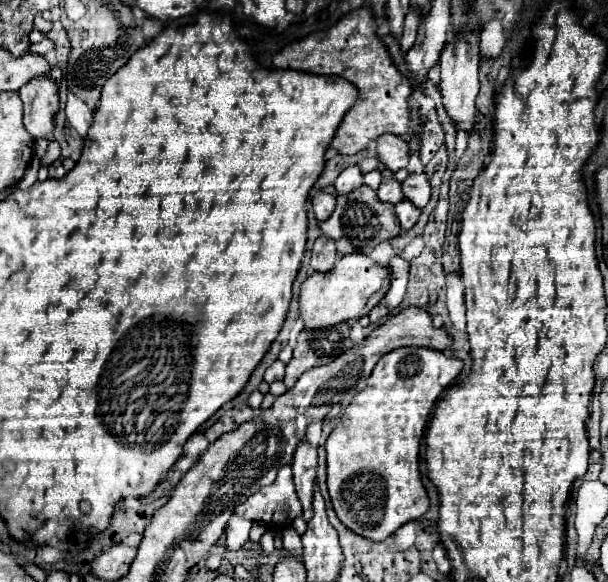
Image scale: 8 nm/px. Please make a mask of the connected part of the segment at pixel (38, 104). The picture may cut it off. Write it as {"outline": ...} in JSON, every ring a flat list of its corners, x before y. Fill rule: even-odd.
{"outline":[[33,78,19,90,19,96,25,106,23,126,35,138,49,138,55,128,55,114,59,110,59,94,53,80]]}

